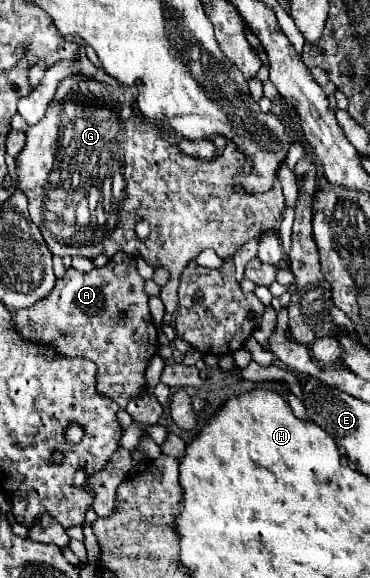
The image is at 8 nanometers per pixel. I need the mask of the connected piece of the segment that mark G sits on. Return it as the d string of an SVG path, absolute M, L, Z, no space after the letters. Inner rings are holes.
M71 77L71 81L63 81L61 85L61 91L57 95L57 101L51 101L45 117L27 129L27 143L21 151L21 155L17 157L17 187L23 189L29 197L29 215L33 219L33 223L37 227L41 227L41 231L49 233L49 243L47 247L51 249L53 255L59 255L59 257L65 257L65 255L85 255L85 257L97 257L97 255L107 255L107 257L113 257L117 251L119 253L125 253L129 257L143 257L153 269L159 269L159 267L165 267L169 271L169 287L163 287L161 289L161 299L163 299L163 305L165 305L165 311L167 313L173 313L177 309L177 287L179 287L179 279L181 279L181 271L185 269L185 265L189 265L189 261L193 261L203 249L215 249L217 255L227 261L227 259L233 259L237 251L241 251L241 247L249 241L249 239L255 239L259 237L261 231L265 229L275 229L277 227L277 221L281 221L281 213L285 209L285 197L283 197L283 191L281 191L281 183L279 183L279 175L275 177L275 183L273 183L273 189L269 189L269 193L241 193L241 189L235 189L233 185L233 179L237 177L237 173L241 173L241 169L245 169L245 165L249 163L249 159L245 159L245 153L239 153L237 145L233 145L231 149L227 147L227 151L223 153L223 157L219 161L201 161L201 159L195 159L191 155L185 155L183 151L179 151L177 145L171 145L167 143L163 137L161 137L162 127L148 122L143 122L137 113L133 111L133 101L137 99L137 87L135 85L121 85L121 87L111 87L111 85L105 85L105 83L97 83L97 81L85 81L85 77ZM139 219L149 219L151 223L151 235L145 239L145 241L139 241L137 235L135 235L135 223Z

